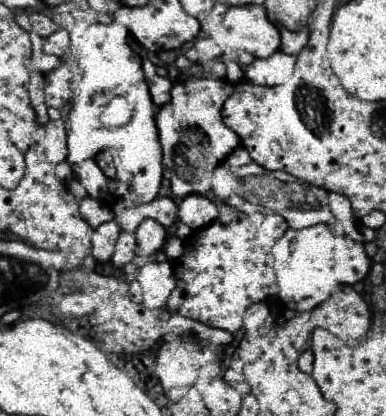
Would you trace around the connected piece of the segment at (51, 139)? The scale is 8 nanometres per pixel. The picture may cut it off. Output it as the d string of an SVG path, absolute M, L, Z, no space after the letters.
M64 119L48 121L46 123L46 137L44 137L44 151L50 163L60 163L66 159L66 125Z

